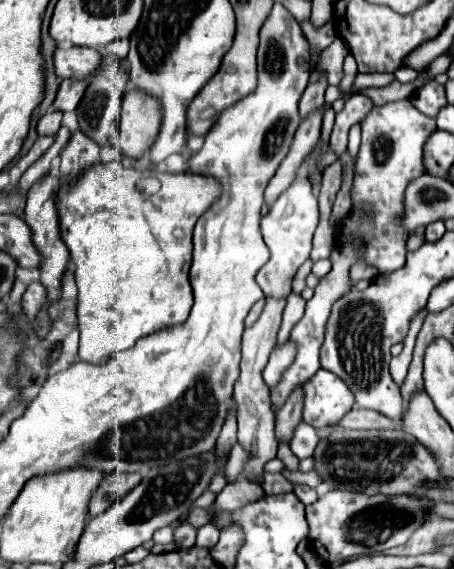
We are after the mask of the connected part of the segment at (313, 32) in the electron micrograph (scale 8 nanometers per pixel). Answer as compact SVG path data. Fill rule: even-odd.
M306 20L300 26L302 26L302 30L304 30L304 34L306 34L306 38L308 38L308 42L310 42L312 48L324 50L326 46L330 46L338 38L338 32L336 32L334 22L326 22L322 28L314 28L312 22Z

